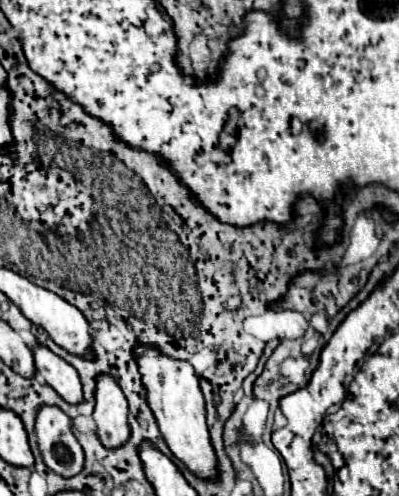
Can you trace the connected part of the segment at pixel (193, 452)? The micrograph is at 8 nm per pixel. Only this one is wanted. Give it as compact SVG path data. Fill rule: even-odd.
M136 349L138 367L142 373L142 383L148 391L148 403L160 425L164 441L168 443L174 457L178 457L186 469L190 469L198 479L218 477L218 457L210 441L210 433L204 417L204 397L198 385L198 375L194 367L186 361L174 361L162 357L156 349Z

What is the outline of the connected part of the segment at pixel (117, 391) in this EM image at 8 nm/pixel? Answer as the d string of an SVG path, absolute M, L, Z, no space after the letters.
M100 375L96 381L96 409L92 417L104 447L118 449L126 445L130 439L128 405L122 389L110 375Z

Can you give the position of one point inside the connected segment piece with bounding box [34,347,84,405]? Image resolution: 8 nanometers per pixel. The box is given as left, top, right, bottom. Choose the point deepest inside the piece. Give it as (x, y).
(61, 376)

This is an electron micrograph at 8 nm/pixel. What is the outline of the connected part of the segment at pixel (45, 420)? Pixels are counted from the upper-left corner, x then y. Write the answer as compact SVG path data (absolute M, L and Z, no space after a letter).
M44 405L40 409L36 437L44 463L54 473L68 479L84 469L84 451L70 429L70 419L58 407Z

